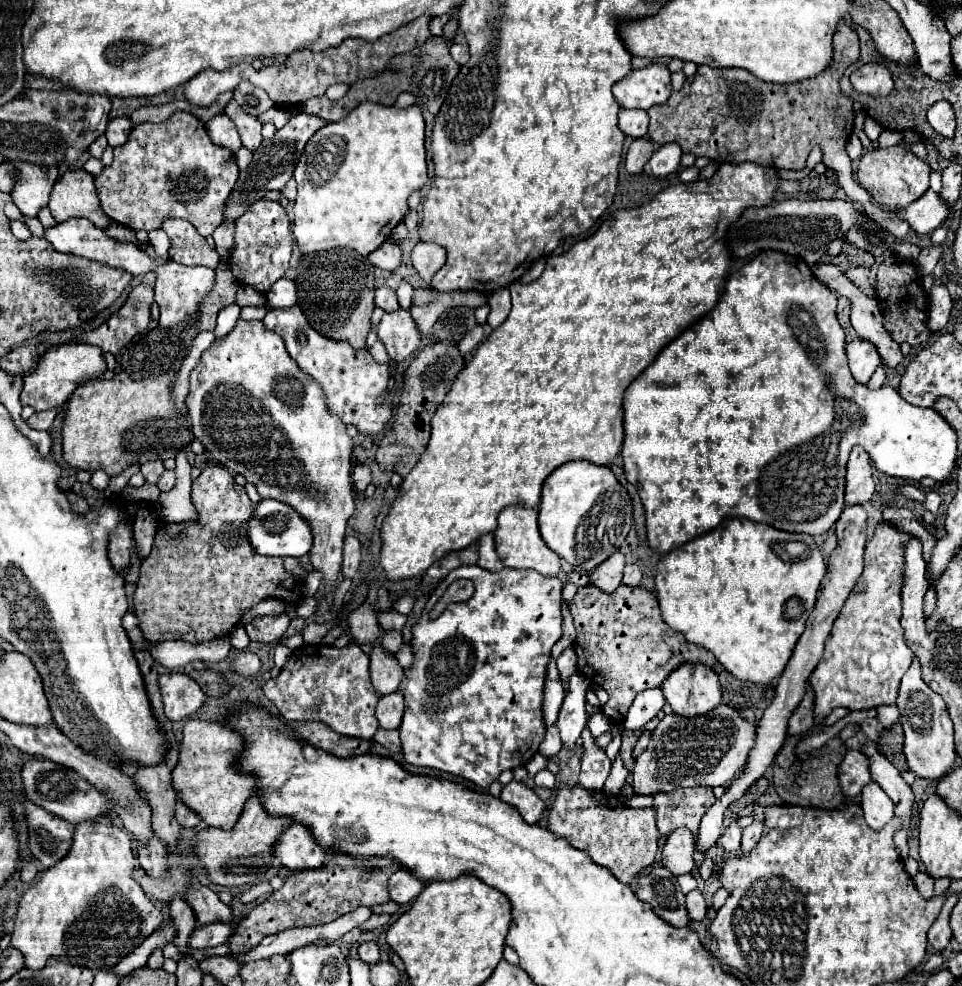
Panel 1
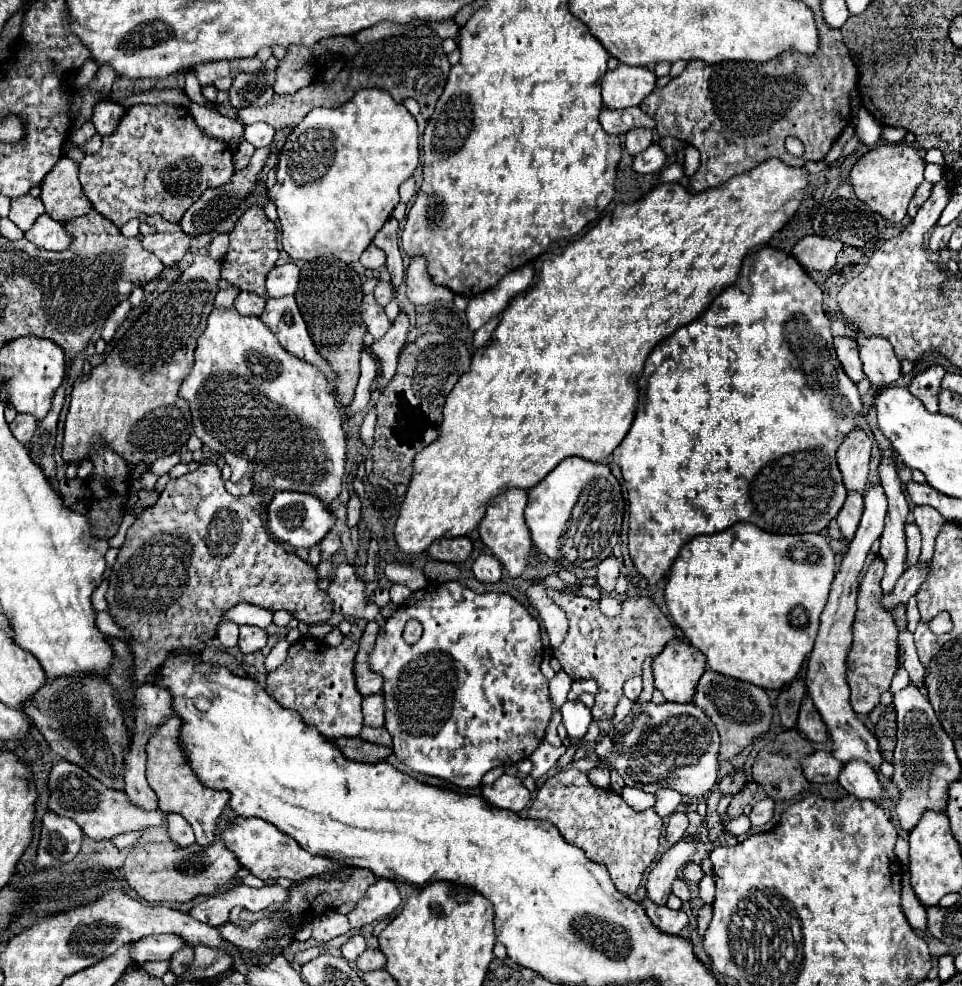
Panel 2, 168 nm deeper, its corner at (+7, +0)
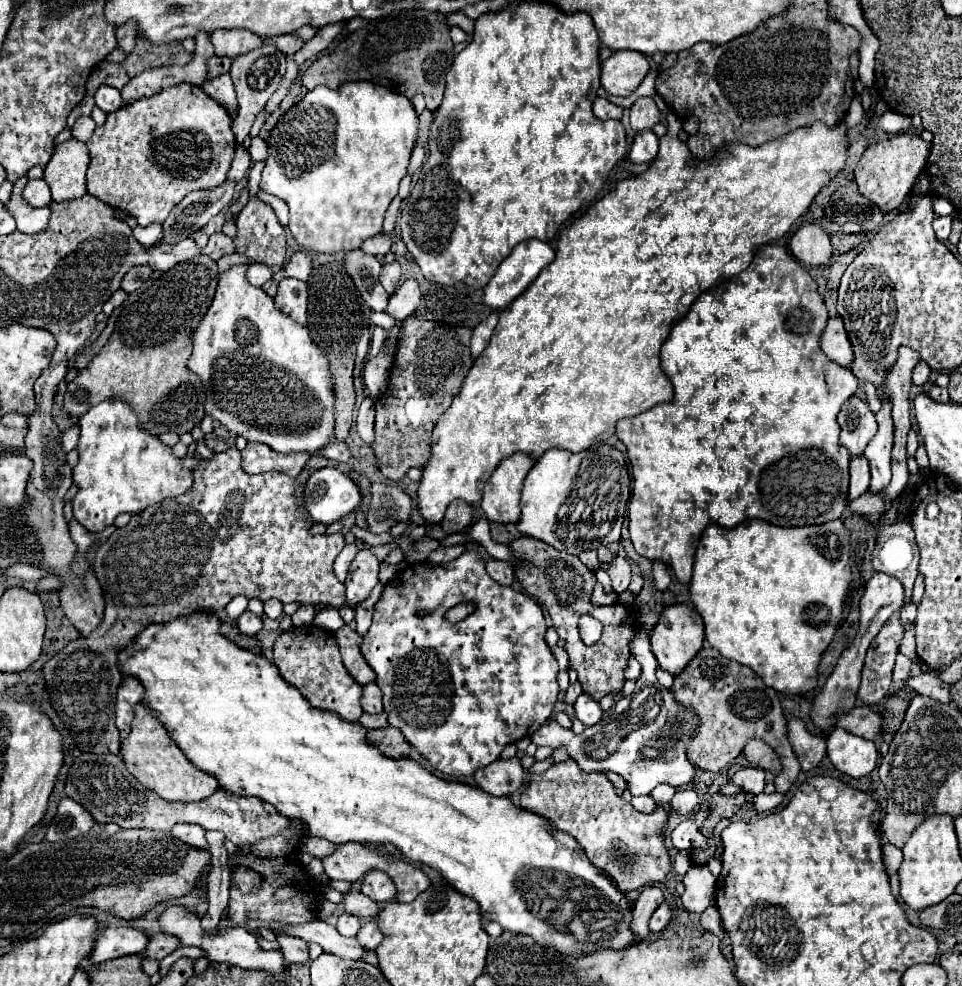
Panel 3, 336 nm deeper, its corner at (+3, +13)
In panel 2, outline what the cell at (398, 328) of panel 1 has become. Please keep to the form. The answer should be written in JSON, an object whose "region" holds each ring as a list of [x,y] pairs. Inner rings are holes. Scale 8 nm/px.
{"region":[[[365,295],[365,297],[363,297],[361,317],[363,317],[365,325],[367,325],[367,331],[369,331],[375,339],[383,337],[383,335],[389,331],[389,327],[391,327],[391,321],[387,319],[383,307],[373,299],[373,295]]]}

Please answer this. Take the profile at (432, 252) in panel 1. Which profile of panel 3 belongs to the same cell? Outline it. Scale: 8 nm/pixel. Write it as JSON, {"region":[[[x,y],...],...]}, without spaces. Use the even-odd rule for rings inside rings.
{"region":[[[407,278],[397,290],[395,294],[389,296],[389,308],[385,312],[389,312],[397,322],[403,322],[403,318],[411,316],[421,300],[421,292],[419,292],[419,282],[415,278]]]}

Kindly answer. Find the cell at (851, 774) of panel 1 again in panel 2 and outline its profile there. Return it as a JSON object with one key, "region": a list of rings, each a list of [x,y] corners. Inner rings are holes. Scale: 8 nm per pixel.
{"region":[[[815,751],[803,757],[803,775],[807,781],[815,783],[833,783],[839,777],[843,763],[839,763],[829,751]]]}

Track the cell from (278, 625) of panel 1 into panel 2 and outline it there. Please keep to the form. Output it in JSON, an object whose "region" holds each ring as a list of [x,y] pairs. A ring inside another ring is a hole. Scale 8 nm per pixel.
{"region":[[[241,625],[239,631],[241,631],[241,635],[239,635],[241,653],[257,653],[265,647],[265,643],[267,643],[265,629],[251,627],[251,625]]]}

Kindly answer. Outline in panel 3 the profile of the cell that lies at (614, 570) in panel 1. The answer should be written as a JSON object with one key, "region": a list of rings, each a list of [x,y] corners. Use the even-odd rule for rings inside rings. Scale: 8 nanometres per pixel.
{"region":[[[615,556],[609,562],[609,576],[611,576],[611,584],[615,592],[623,592],[627,590],[629,582],[631,582],[631,564],[623,558],[623,556]]]}

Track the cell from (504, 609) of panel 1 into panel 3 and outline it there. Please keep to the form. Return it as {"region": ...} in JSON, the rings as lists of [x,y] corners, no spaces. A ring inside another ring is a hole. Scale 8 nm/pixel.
{"region":[[[463,552],[459,558],[451,560],[445,566],[431,566],[431,564],[411,564],[407,570],[403,570],[401,574],[395,576],[393,582],[389,582],[383,590],[383,596],[379,598],[379,602],[375,604],[375,612],[373,612],[373,624],[369,628],[369,632],[363,636],[363,656],[367,660],[367,664],[375,670],[377,674],[377,686],[383,692],[383,706],[385,712],[389,716],[389,724],[399,728],[405,736],[405,740],[423,756],[429,760],[429,764],[439,770],[441,774],[447,776],[473,776],[479,768],[489,766],[491,762],[495,762],[501,754],[501,750],[507,744],[519,742],[523,738],[533,736],[535,730],[539,730],[539,726],[543,726],[549,716],[553,714],[553,708],[557,704],[557,696],[559,696],[559,684],[557,684],[557,674],[559,674],[559,666],[555,656],[551,654],[551,648],[545,642],[545,616],[541,606],[531,598],[525,596],[513,588],[505,588],[501,584],[497,584],[495,580],[491,580],[485,572],[483,560],[479,558],[477,552]],[[457,604],[475,604],[475,612],[471,612],[465,620],[457,622],[457,624],[447,624],[443,620],[445,612]]]}

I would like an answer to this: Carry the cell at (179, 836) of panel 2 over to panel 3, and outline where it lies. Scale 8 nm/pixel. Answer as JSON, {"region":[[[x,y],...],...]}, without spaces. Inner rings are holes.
{"region":[[[175,824],[171,834],[191,846],[197,846],[197,848],[207,848],[207,842],[205,842],[205,830],[197,824]]]}

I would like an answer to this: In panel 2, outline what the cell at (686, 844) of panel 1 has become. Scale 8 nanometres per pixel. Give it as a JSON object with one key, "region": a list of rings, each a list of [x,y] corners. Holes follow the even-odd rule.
{"region":[[[675,811],[671,817],[669,817],[669,823],[667,823],[667,841],[673,845],[677,843],[685,831],[687,831],[687,825],[689,825],[689,819],[683,811]]]}

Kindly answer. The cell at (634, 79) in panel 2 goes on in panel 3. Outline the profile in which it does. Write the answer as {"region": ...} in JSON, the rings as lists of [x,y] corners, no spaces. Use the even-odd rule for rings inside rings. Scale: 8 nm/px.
{"region":[[[617,50],[601,66],[601,84],[607,94],[629,96],[649,72],[649,60],[635,50]]]}

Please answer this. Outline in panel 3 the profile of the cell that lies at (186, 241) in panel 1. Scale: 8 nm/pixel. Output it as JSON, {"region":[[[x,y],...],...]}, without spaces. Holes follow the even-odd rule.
{"region":[[[163,222],[149,224],[149,226],[137,226],[137,228],[133,228],[133,234],[143,246],[155,246],[155,244],[159,244],[159,240],[163,236]]]}

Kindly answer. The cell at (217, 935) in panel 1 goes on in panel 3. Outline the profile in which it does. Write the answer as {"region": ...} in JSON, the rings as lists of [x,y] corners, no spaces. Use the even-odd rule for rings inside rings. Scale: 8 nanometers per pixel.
{"region":[[[107,928],[97,934],[97,944],[91,952],[91,962],[101,964],[127,954],[141,954],[149,944],[149,936],[139,928]]]}

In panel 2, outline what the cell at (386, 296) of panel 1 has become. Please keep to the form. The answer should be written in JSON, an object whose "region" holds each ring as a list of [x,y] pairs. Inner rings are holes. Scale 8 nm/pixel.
{"region":[[[379,281],[377,287],[375,287],[375,299],[385,307],[389,301],[391,301],[391,295],[393,295],[393,285],[389,281]]]}

